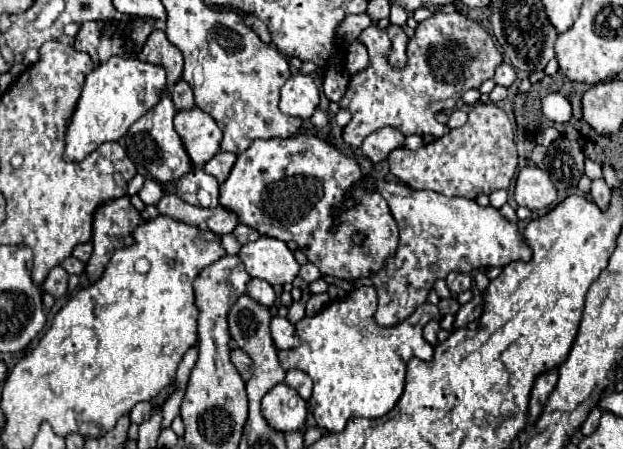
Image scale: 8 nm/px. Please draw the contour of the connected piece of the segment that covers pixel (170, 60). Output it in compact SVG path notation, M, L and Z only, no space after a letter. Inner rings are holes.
M154 29L150 33L138 59L154 63L154 65L162 65L168 75L168 87L172 87L182 77L182 63L184 63L182 53L176 45L172 45L166 39L166 33L160 29Z

